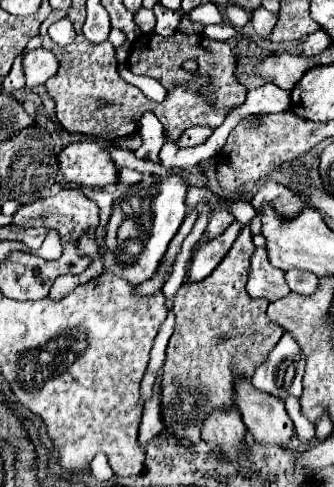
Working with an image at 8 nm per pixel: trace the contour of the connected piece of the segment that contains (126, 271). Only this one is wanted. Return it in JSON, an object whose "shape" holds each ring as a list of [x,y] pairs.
{"shape":[[[176,173],[144,175],[140,183],[118,187],[114,191],[90,191],[87,187],[81,190],[100,207],[100,227],[96,237],[104,257],[104,269],[128,279],[130,283],[148,281],[156,273],[170,239],[176,235],[186,217],[188,183],[184,177]]]}

